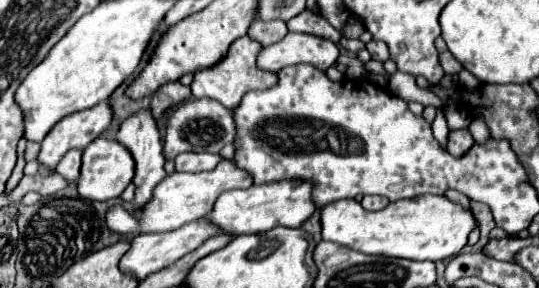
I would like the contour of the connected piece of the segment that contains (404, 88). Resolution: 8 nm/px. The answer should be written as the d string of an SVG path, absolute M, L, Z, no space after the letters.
M396 71L392 77L390 77L390 89L400 97L404 99L406 103L410 101L418 101L422 105L434 105L434 107L442 107L440 99L432 97L432 93L428 89L420 89L414 81L412 75L406 75L402 71Z

